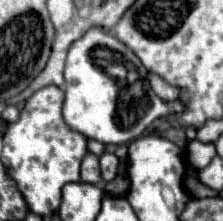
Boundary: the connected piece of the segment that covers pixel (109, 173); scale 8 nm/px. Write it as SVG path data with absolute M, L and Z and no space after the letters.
M104 153L100 157L100 169L102 169L102 181L112 181L116 177L118 157L114 153Z

